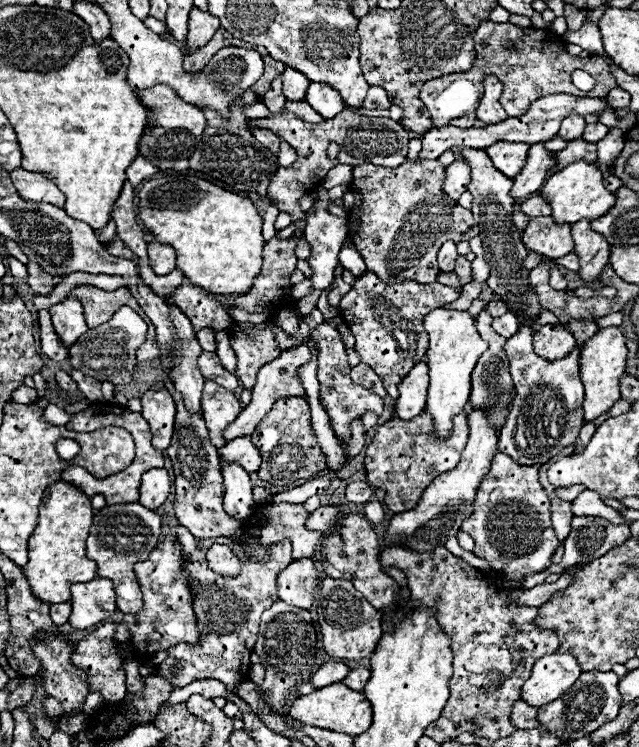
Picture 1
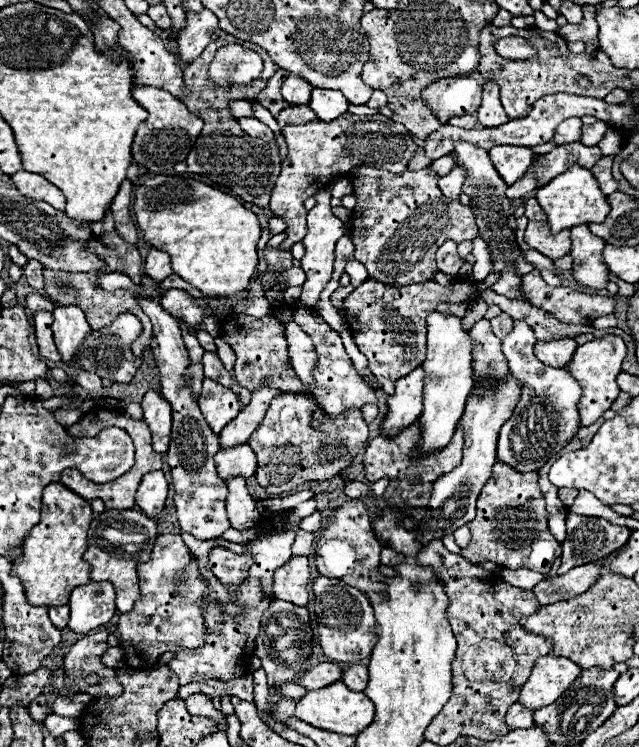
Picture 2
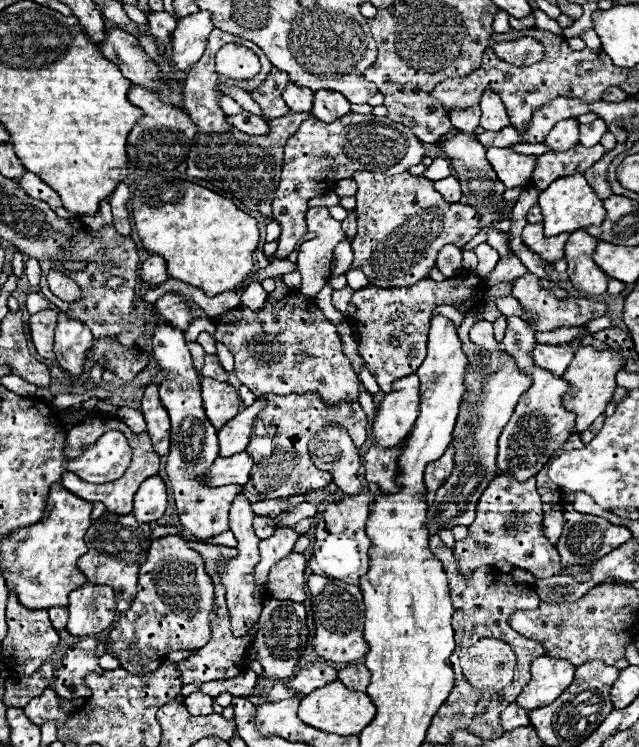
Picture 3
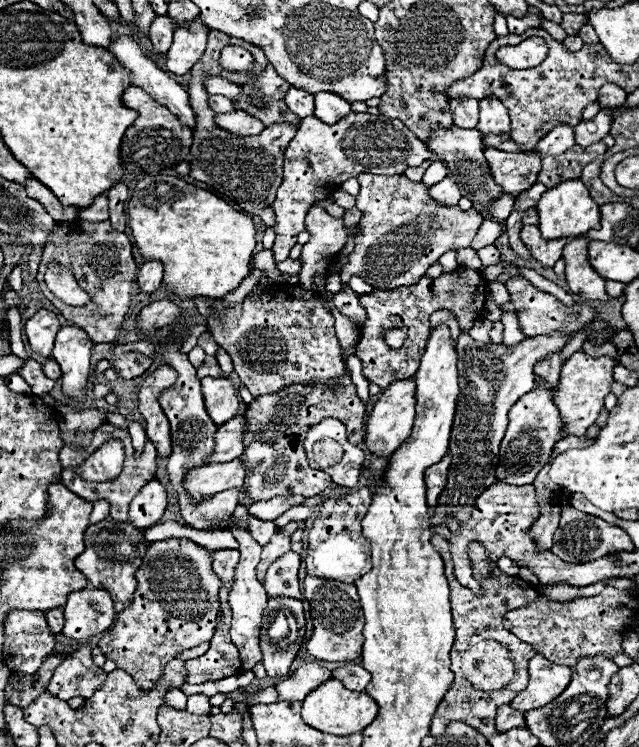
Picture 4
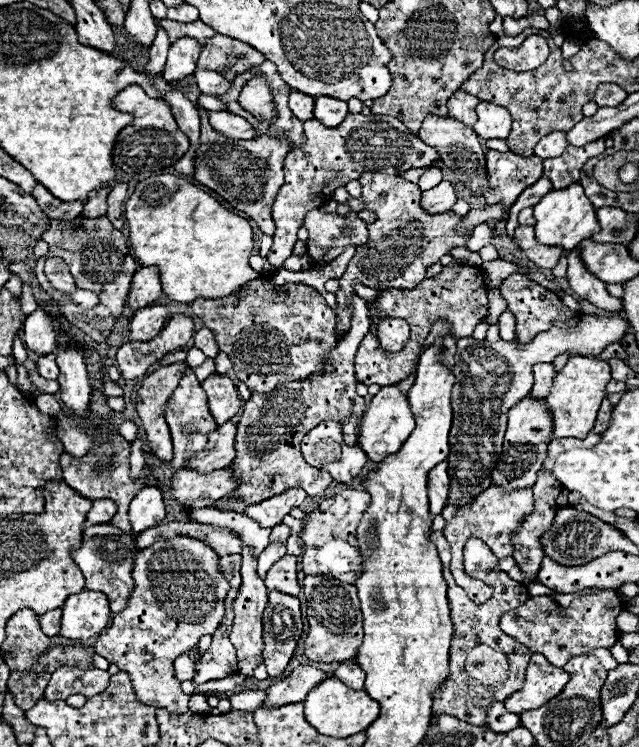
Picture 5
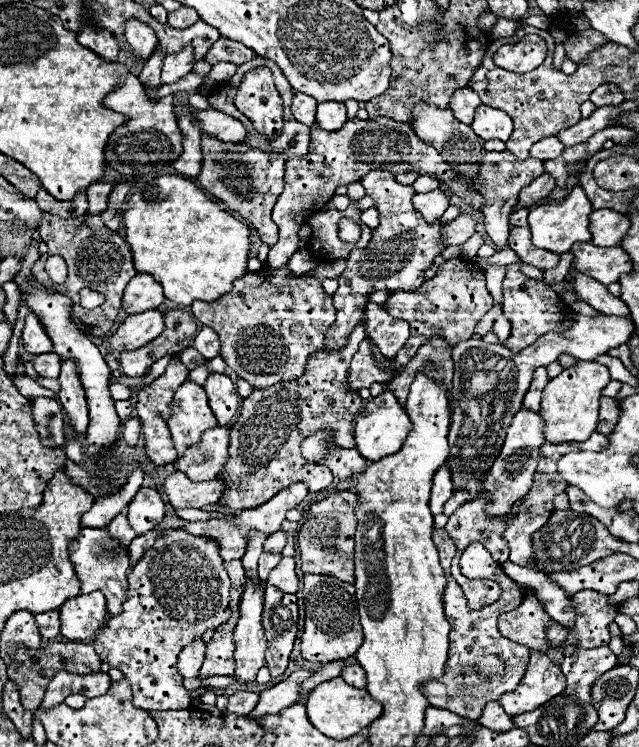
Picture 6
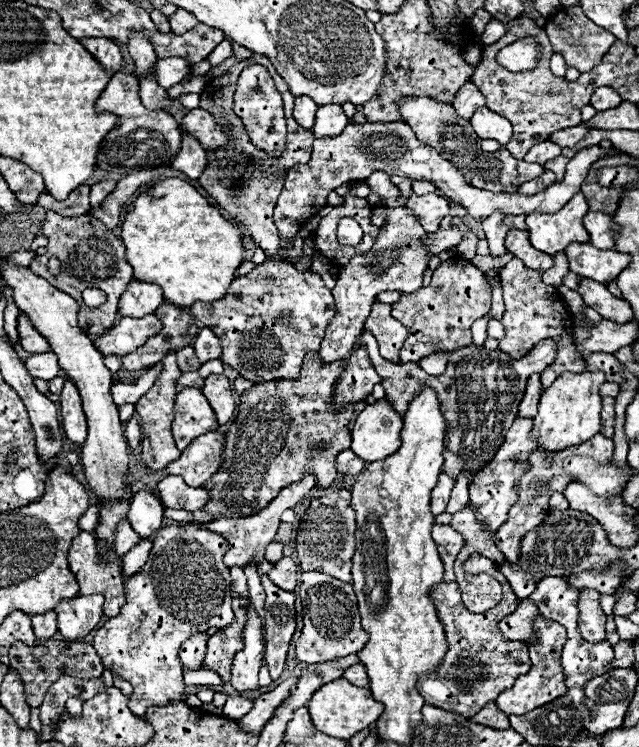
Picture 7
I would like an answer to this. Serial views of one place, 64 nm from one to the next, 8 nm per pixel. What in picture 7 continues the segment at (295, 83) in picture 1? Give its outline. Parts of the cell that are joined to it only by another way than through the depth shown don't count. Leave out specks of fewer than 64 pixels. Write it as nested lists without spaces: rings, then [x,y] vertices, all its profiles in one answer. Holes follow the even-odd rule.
[[[298,96],[298,98],[296,98],[296,104],[294,104],[294,118],[296,118],[296,122],[298,122],[304,130],[312,130],[314,118],[316,118],[316,110],[318,110],[318,106],[314,104],[312,98],[308,98],[308,96]]]

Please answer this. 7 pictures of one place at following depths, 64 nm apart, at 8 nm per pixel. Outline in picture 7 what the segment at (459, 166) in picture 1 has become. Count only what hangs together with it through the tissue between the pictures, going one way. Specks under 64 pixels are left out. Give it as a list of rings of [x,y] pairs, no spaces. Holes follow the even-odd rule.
[[[432,192],[432,194],[424,194],[424,196],[412,194],[406,202],[406,208],[410,208],[412,216],[416,216],[420,220],[420,226],[424,228],[424,232],[432,234],[438,230],[442,218],[448,216],[450,204],[446,198]]]

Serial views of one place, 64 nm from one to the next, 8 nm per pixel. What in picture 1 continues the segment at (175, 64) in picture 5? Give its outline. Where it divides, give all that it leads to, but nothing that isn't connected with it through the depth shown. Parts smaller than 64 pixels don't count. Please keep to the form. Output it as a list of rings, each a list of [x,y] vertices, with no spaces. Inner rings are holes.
[[[194,8],[190,12],[188,38],[184,42],[184,50],[194,52],[198,48],[204,48],[204,44],[208,44],[208,40],[212,38],[212,34],[218,28],[220,28],[220,20],[216,16],[212,16],[210,12],[200,12],[198,8]]]

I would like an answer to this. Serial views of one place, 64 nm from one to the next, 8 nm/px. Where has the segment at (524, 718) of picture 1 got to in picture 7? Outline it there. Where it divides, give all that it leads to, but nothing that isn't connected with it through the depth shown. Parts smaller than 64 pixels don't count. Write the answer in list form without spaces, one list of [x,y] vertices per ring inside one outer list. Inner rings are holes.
[[[488,702],[476,716],[472,716],[472,722],[476,724],[488,724],[490,728],[508,728],[508,714],[496,708],[494,702]]]

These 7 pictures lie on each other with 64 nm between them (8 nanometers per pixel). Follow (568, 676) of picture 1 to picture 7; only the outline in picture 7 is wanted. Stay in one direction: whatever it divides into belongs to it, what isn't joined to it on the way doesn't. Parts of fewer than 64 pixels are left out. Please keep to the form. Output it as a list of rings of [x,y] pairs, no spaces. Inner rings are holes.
[[[542,616],[534,618],[534,638],[528,642],[528,650],[530,650],[530,658],[532,658],[532,668],[528,674],[518,676],[516,682],[512,684],[512,688],[504,690],[498,698],[496,698],[496,706],[502,712],[508,714],[528,714],[534,708],[540,708],[560,696],[566,694],[566,674],[560,662],[560,654],[562,654],[562,646],[566,642],[566,628],[562,624],[556,624],[554,620],[546,620]]]

